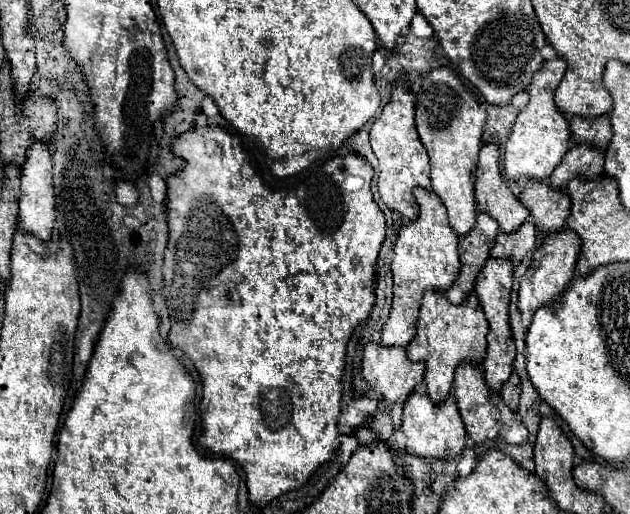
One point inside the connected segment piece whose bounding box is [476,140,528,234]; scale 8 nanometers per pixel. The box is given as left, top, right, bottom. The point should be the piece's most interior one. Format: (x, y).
(493, 196)

